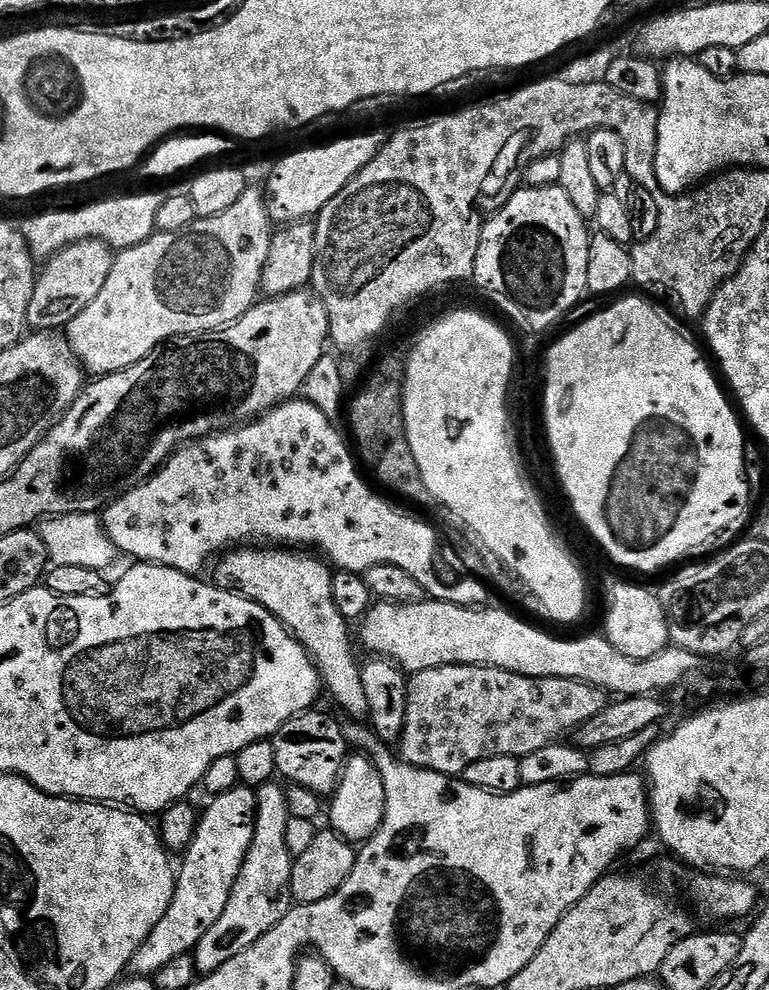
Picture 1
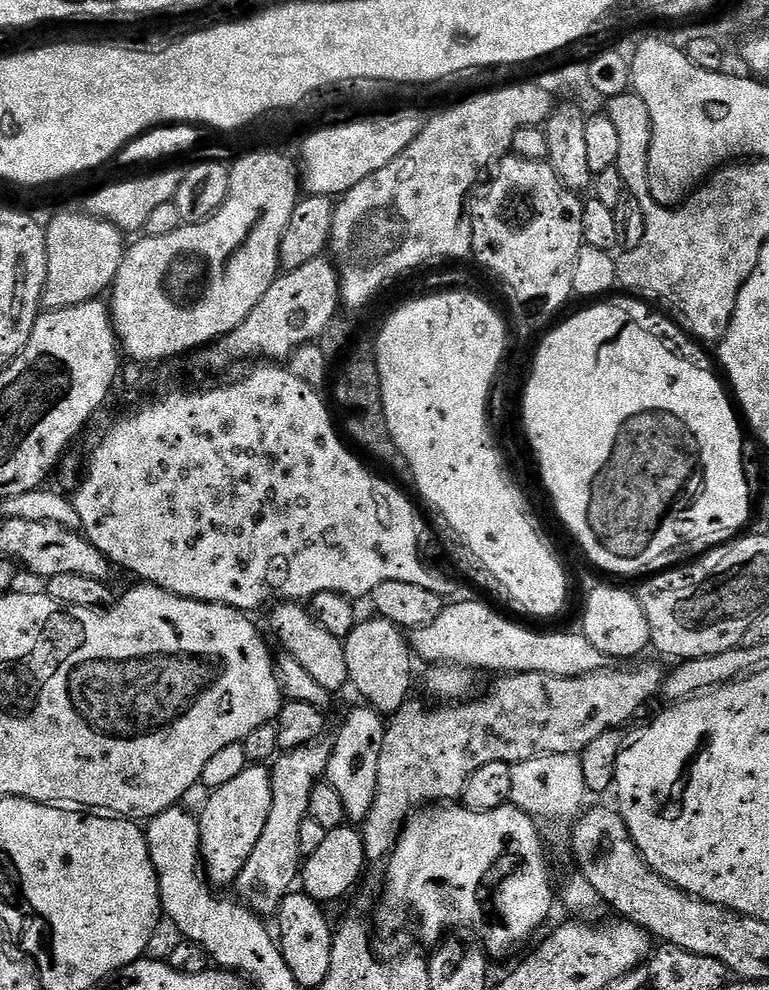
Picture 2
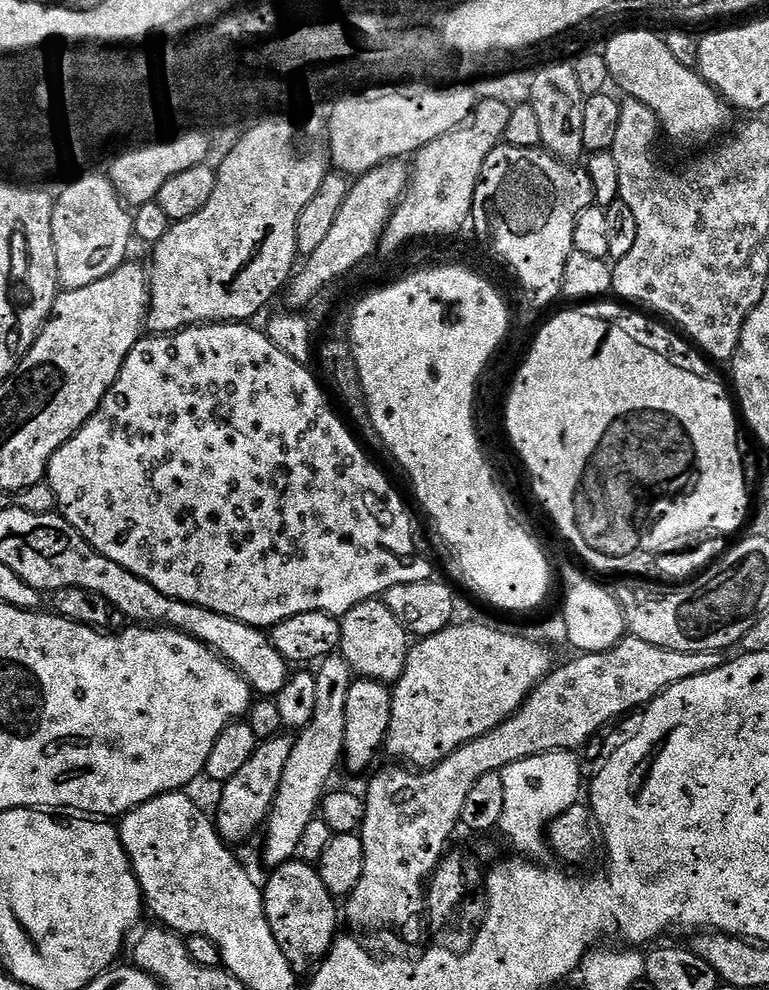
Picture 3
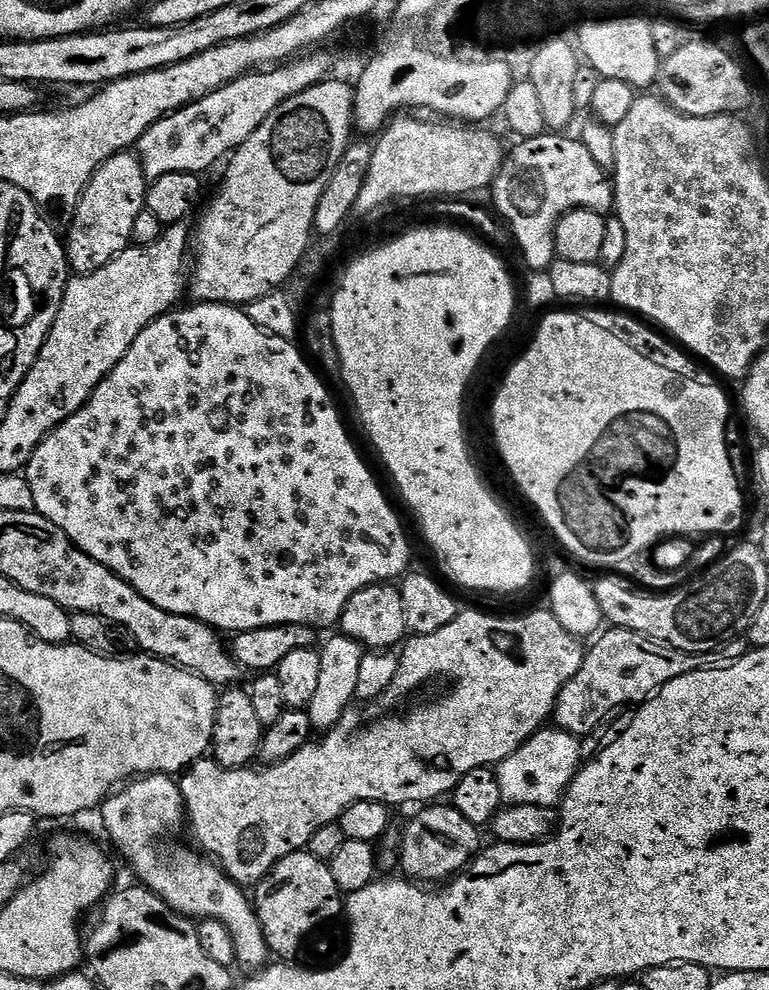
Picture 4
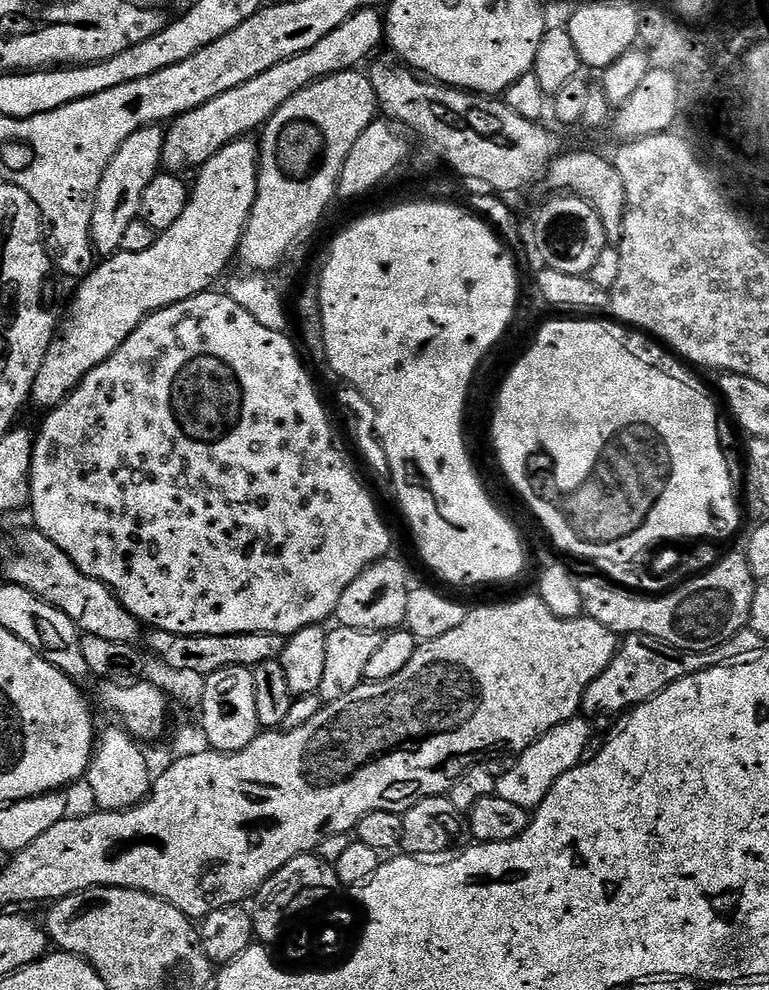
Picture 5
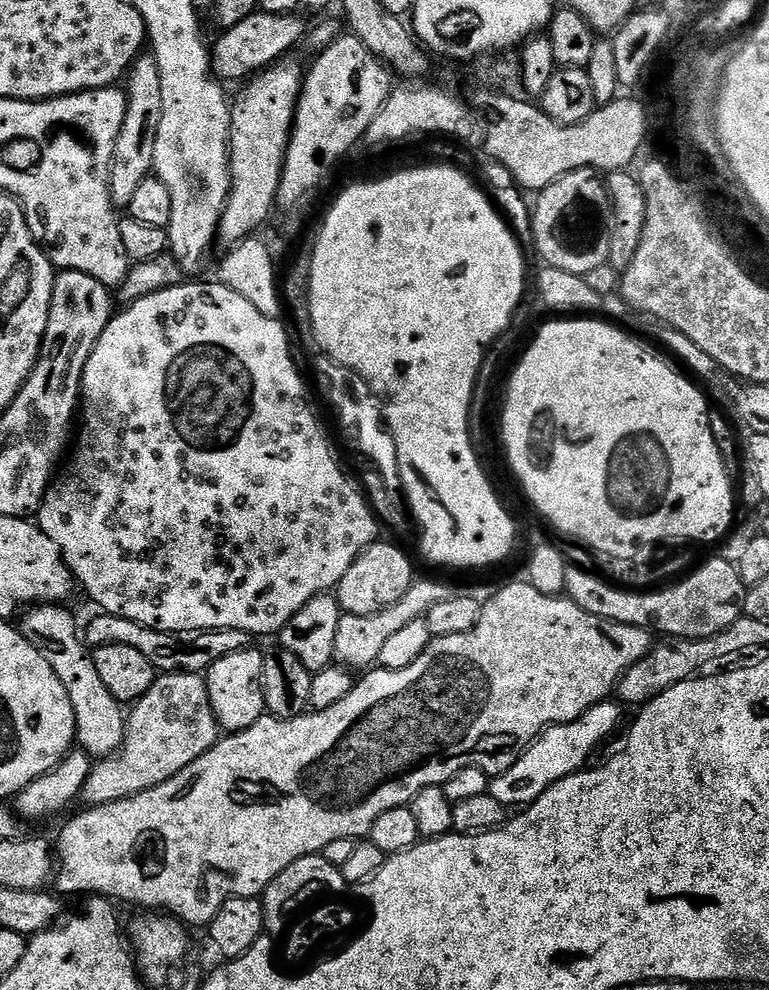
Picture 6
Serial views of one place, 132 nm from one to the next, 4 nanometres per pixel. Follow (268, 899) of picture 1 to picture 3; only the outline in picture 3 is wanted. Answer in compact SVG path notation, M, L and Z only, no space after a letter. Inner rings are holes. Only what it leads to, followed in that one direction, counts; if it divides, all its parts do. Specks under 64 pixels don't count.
M339 654L325 656L319 661L315 673L314 714L307 726L299 729L294 750L290 750L286 770L282 770L282 782L278 786L278 794L266 821L268 833L264 836L264 860L269 869L278 868L296 856L298 842L302 842L306 826L310 826L310 822L317 819L320 802L331 785L328 783L332 780L332 771L342 764L346 734L346 694L350 694L354 673Z

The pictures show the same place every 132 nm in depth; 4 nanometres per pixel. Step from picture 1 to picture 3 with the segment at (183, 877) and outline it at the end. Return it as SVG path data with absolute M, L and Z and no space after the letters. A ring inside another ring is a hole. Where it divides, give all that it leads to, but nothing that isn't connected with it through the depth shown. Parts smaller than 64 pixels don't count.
M281 734L271 736L269 740L257 743L254 754L234 778L223 781L220 792L220 805L214 812L214 823L221 840L248 840L256 832L256 827L267 821L272 811L272 803L278 794L278 786L282 782L282 770L286 770L286 761L290 759L290 750L294 750L296 736Z

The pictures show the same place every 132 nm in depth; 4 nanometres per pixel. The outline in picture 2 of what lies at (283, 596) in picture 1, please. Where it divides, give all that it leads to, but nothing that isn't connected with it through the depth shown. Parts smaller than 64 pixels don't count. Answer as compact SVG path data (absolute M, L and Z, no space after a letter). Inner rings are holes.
M280 602L272 610L272 632L281 644L281 649L293 656L299 665L331 694L338 694L344 687L347 689L350 681L346 670L344 642L334 638L330 630L323 628L303 603Z

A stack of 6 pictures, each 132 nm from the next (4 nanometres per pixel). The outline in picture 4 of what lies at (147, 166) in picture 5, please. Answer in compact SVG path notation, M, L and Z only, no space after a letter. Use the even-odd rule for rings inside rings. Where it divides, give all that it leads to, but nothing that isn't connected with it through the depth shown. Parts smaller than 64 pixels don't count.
M128 150L115 152L92 175L92 181L88 183L78 202L72 223L66 229L68 267L73 273L102 270L102 266L106 266L129 248L134 234L134 221L138 219L138 214L146 211L144 199L148 186L149 181L140 165L139 155Z

